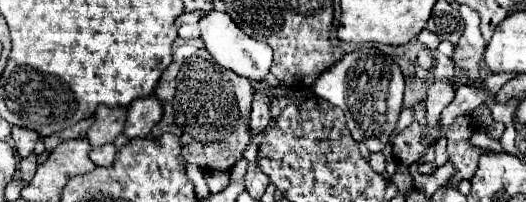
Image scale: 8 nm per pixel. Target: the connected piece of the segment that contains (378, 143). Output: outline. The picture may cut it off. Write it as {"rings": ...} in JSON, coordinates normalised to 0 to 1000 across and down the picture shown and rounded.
{"rings":[[[681,238],[627,327],[612,376],[597,406],[597,465],[643,525],[658,564],[662,644],[673,693],[692,703],[703,752],[726,752],[764,545],[764,465],[768,465],[768,376],[757,317],[738,277],[719,277],[692,257]]]}

